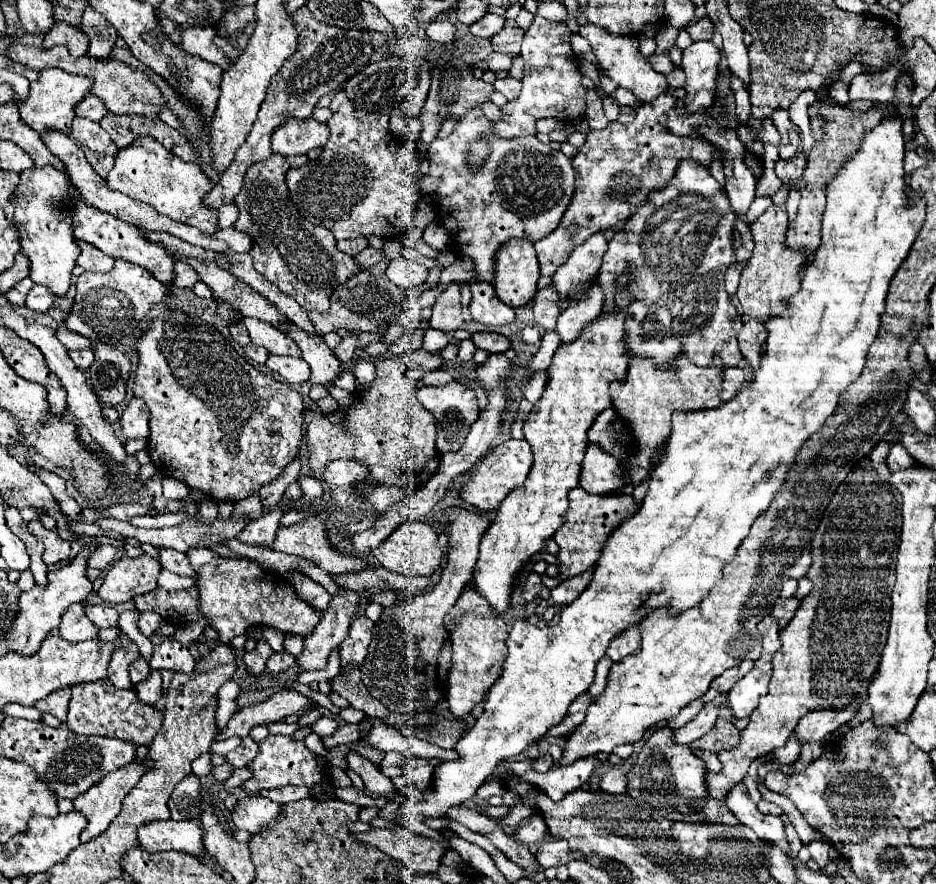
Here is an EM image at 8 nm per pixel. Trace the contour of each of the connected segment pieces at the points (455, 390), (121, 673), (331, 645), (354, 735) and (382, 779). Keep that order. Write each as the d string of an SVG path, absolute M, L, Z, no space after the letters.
M449 382L445 386L423 386L419 390L419 402L435 416L437 420L437 452L443 454L443 452L457 452L463 442L465 442L465 436L469 434L469 428L471 424L479 418L479 408L477 408L477 396L475 392L465 386L463 382Z
M123 632L119 634L119 640L123 642L123 646L119 650L115 650L115 654L111 656L109 668L107 668L107 678L117 686L117 688L131 688L131 680L129 680L129 666L133 664L133 660L139 658L139 650L135 646L135 642L131 642Z
M343 590L339 596L333 596L329 610L323 614L323 620L311 636L305 638L305 650L297 656L299 672L305 670L325 670L327 658L337 646L349 636L351 616L359 602L357 592Z
M363 718L357 724L345 724L345 726L341 726L333 736L323 738L323 744L325 744L325 748L333 748L337 744L351 744L355 740L363 740L363 736L369 730L371 730L371 724L369 724L367 718Z
M349 752L347 756L347 762L349 762L349 770L353 770L355 774L361 776L363 784L375 792L375 794L389 794L389 792L395 792L395 786L391 784L391 780L387 776L381 774L381 770L371 764L369 760L365 760L363 756L359 756L357 752Z

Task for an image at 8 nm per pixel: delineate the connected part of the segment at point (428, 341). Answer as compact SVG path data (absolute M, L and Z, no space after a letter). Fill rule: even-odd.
M429 328L429 330L425 332L425 336L423 336L423 348L425 348L427 352L439 352L439 350L443 350L447 344L449 344L447 334L441 334L439 330Z

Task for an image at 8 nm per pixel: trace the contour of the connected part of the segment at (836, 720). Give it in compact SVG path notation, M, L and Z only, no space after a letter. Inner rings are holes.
M869 680L865 682L865 688L861 688L861 696L857 696L857 700L853 700L853 704L849 704L849 708L843 710L833 710L833 712L809 712L801 718L801 722L795 728L795 734L801 742L811 742L811 740L823 740L825 736L829 736L831 732L835 732L835 728L839 728L841 724L849 722L859 706L865 702L867 696L867 686Z

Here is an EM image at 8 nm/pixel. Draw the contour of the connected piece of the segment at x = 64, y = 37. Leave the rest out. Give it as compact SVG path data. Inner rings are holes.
M65 22L53 24L53 28L43 36L43 48L51 48L57 44L67 46L73 58L81 58L87 52L87 36L79 28Z

